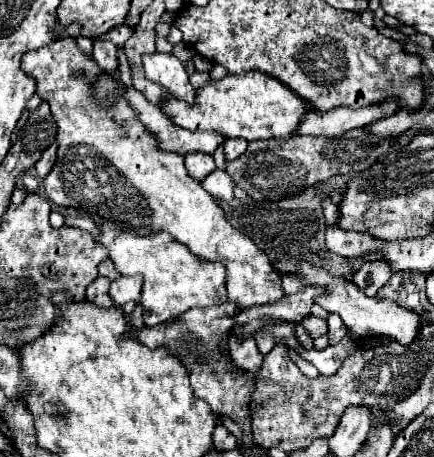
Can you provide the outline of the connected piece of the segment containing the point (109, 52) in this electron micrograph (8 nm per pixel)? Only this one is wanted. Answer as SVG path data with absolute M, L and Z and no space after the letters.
M110 41L104 43L94 43L94 51L92 51L92 59L108 73L116 73L118 71L118 59L116 59L116 45Z

